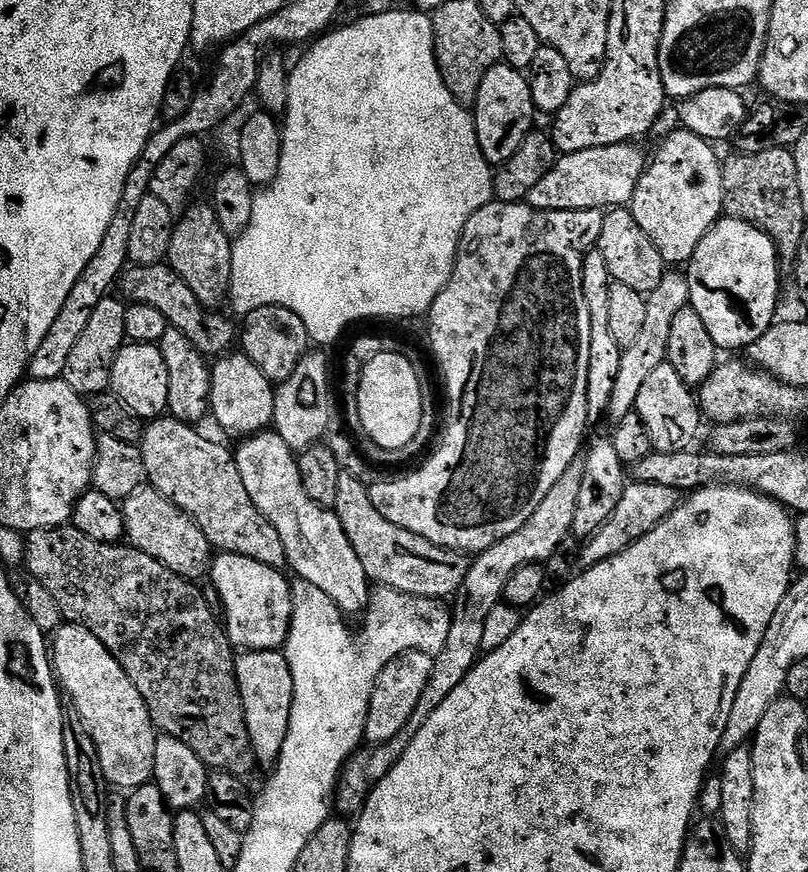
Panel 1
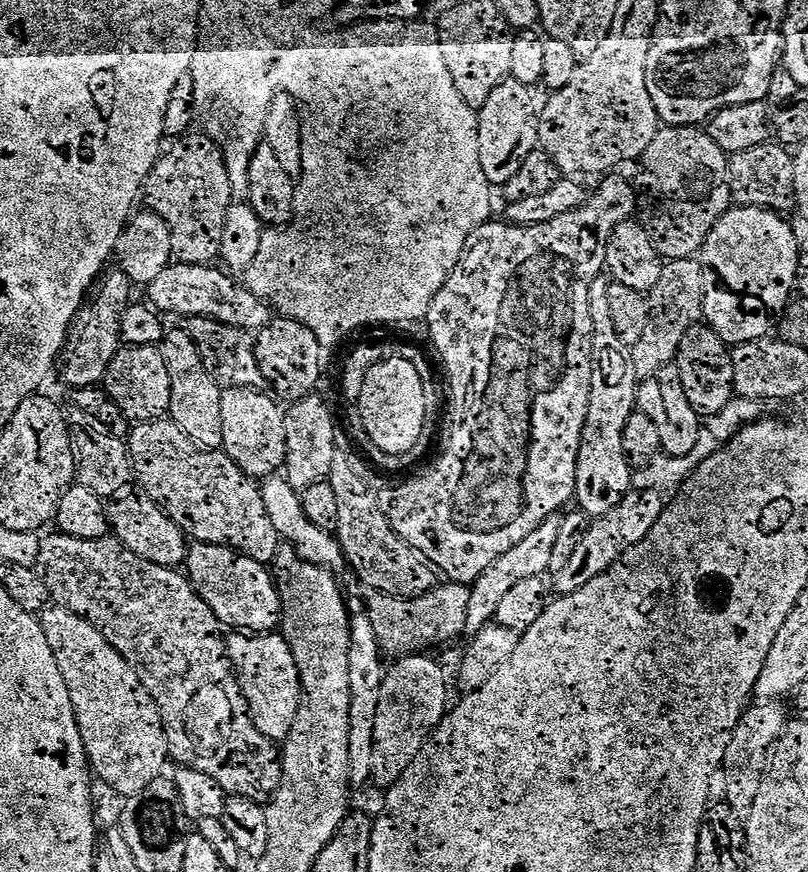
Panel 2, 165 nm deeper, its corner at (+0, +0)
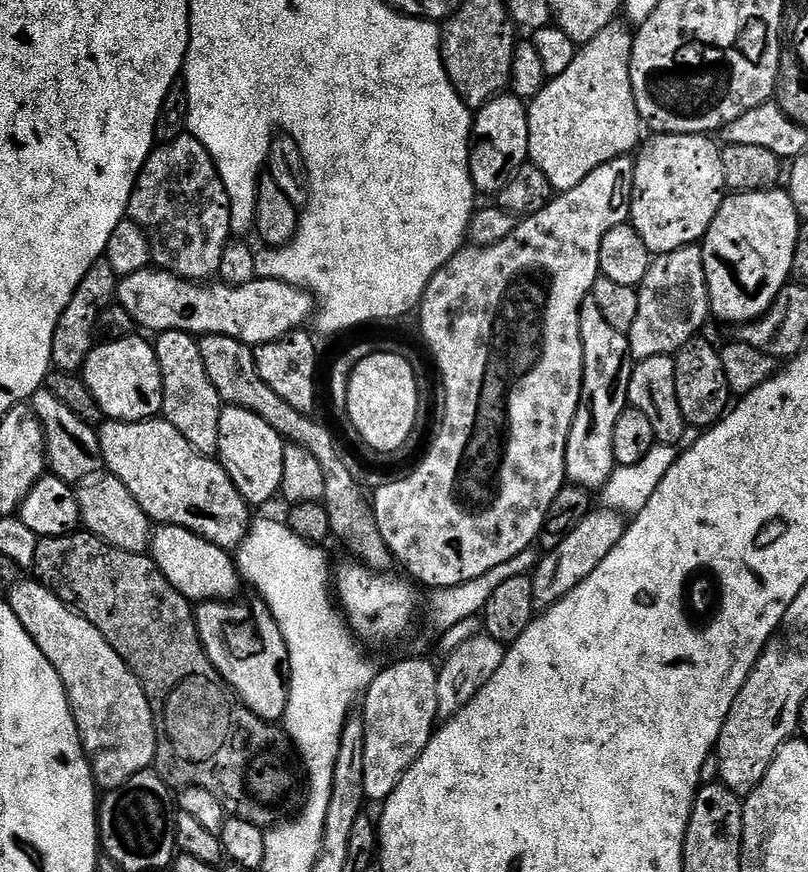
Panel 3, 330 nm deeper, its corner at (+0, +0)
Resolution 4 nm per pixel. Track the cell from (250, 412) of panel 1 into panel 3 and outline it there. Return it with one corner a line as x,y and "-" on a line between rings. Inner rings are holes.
225,407
218,424
218,459
242,494
248,505
268,504
278,496
282,486
282,462
284,458
283,436
277,434
274,426
259,420
245,408

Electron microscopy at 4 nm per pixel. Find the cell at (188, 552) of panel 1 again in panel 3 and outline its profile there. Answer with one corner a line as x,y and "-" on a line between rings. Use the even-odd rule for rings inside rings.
111,474
88,476
75,485
76,501
80,507
80,519
83,527
93,536
104,540
111,548
121,548
127,552
141,554
149,551
154,531
153,521
138,506
134,494
122,486
122,482

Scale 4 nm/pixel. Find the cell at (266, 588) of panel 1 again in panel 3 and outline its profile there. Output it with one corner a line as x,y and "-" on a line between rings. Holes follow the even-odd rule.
165,524
153,531
150,555
170,586
174,586
174,590
181,592
189,602
228,602
242,585
236,561
225,549
173,524

